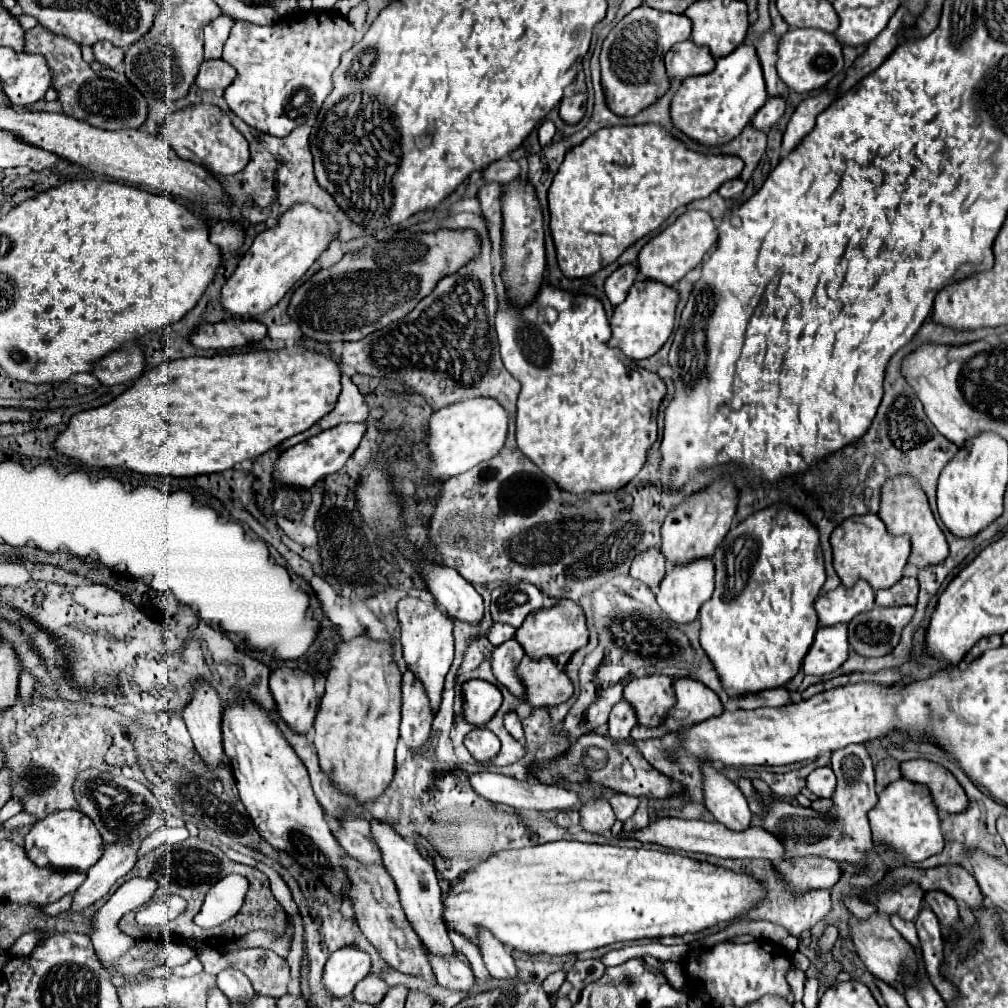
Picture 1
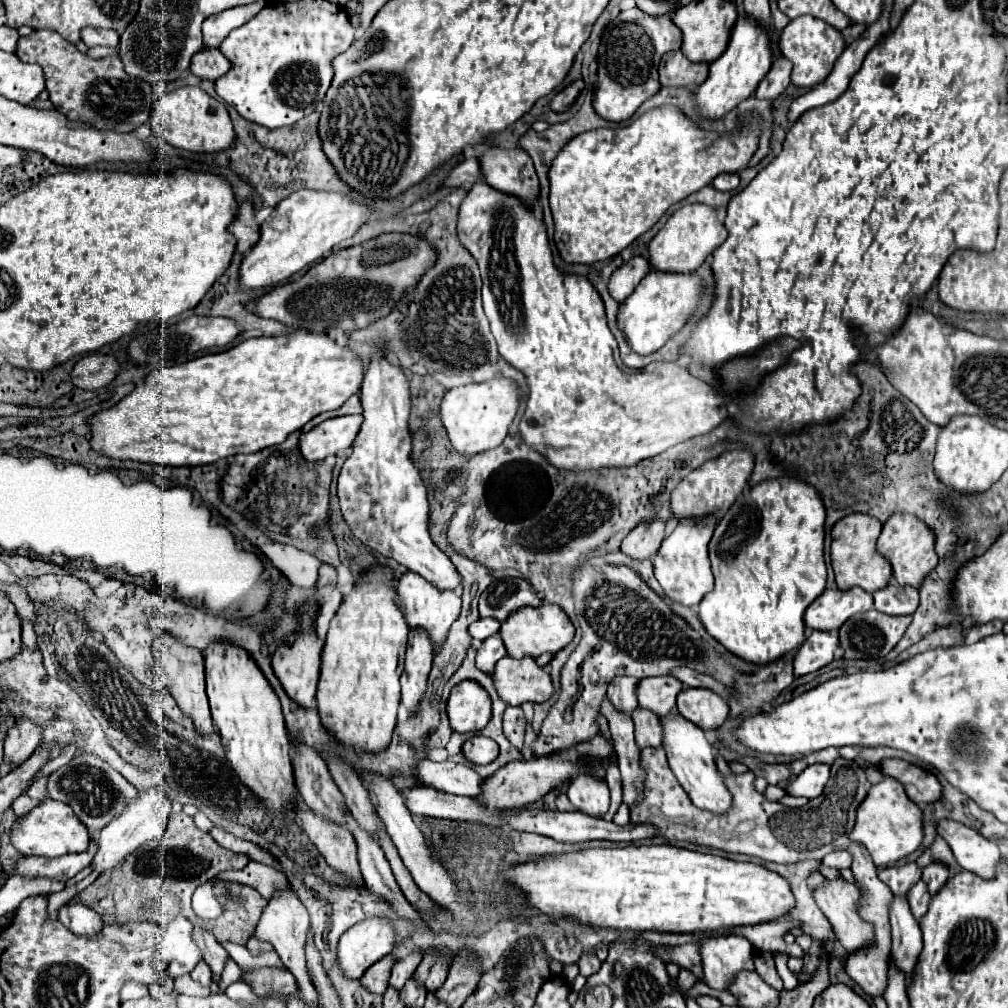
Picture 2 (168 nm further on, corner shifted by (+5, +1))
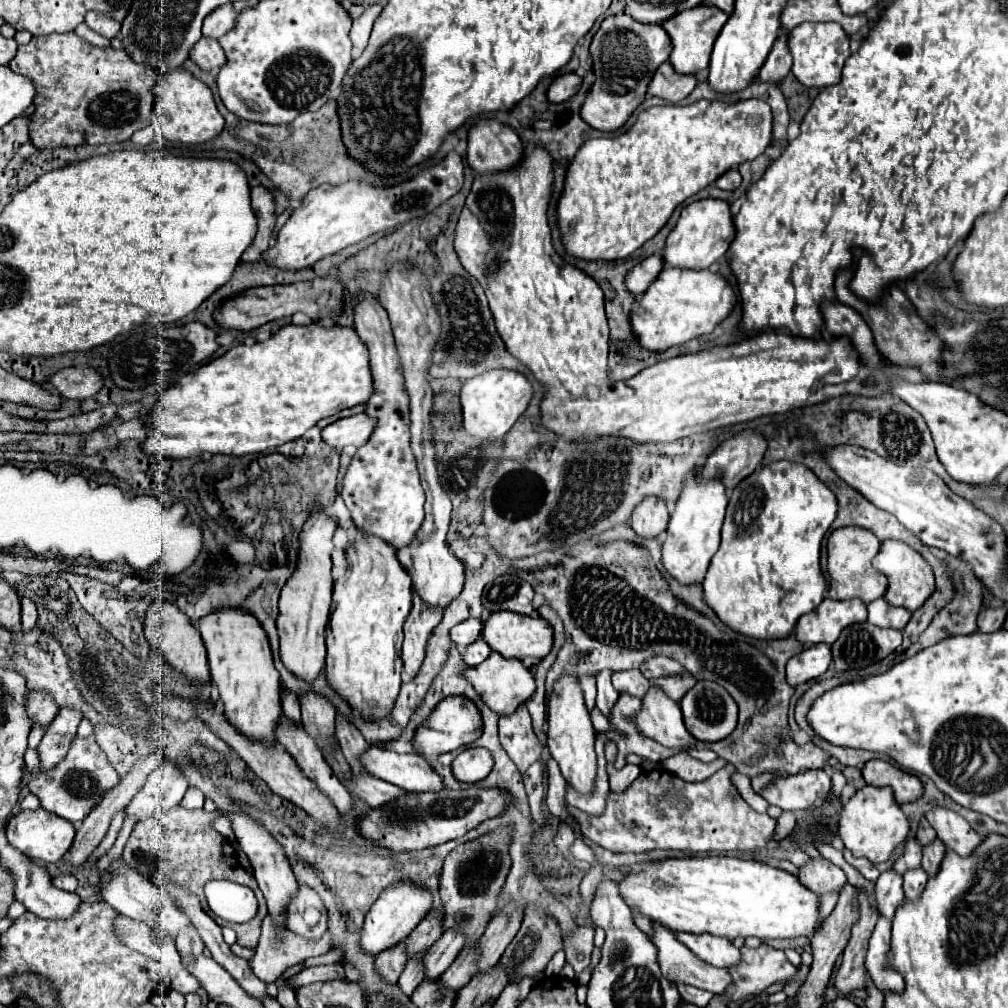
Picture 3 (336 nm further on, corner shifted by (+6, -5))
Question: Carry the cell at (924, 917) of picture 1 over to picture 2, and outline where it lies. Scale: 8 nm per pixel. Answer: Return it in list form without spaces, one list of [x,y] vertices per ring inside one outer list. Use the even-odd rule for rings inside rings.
[[[918,881],[918,883],[910,889],[908,903],[910,903],[910,909],[912,909],[914,919],[920,921],[920,919],[926,915],[928,905],[930,905],[930,893],[926,891],[926,885],[924,885],[922,881]]]

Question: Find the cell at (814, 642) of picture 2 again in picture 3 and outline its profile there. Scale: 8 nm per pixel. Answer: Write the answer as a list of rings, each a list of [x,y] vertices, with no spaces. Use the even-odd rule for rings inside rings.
[[[817,643],[803,653],[795,655],[787,663],[787,683],[791,687],[797,687],[801,683],[813,681],[819,675],[823,675],[831,665],[831,647]]]

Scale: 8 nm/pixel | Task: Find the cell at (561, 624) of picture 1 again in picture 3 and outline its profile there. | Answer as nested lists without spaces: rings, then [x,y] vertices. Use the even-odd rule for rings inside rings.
[[[499,611],[499,613],[491,613],[483,621],[481,637],[493,651],[501,653],[507,659],[511,659],[511,657],[515,657],[515,659],[525,659],[525,657],[543,659],[553,647],[551,633],[553,633],[553,629],[541,617],[529,617],[529,615],[521,615],[521,613],[513,613],[513,611]]]

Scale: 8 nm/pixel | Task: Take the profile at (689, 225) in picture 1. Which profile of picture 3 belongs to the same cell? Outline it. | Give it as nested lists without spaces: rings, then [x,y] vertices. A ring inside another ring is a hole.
[[[699,199],[683,207],[677,227],[665,243],[665,265],[683,269],[709,269],[717,259],[725,257],[735,239],[735,225],[731,205],[721,199]]]

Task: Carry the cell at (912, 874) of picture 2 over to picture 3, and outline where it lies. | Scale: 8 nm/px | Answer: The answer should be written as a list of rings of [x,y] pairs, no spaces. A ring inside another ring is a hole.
[[[907,839],[903,853],[893,863],[893,869],[897,869],[897,873],[905,873],[905,869],[915,869],[917,865],[921,865],[921,843],[917,839]]]

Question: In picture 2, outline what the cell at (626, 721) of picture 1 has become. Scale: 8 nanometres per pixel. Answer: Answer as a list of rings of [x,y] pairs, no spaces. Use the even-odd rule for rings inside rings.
[[[616,677],[614,683],[608,689],[608,699],[616,707],[616,711],[622,711],[626,715],[632,715],[638,707],[638,701],[634,697],[634,685],[638,683],[636,677]]]

